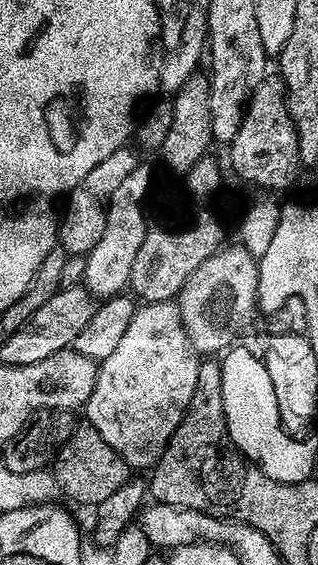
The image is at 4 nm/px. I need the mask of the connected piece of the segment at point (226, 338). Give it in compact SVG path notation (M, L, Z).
M222 247L200 263L183 283L175 300L187 339L198 354L217 355L228 350L258 320L257 297L261 284L258 264L258 258L243 248Z

